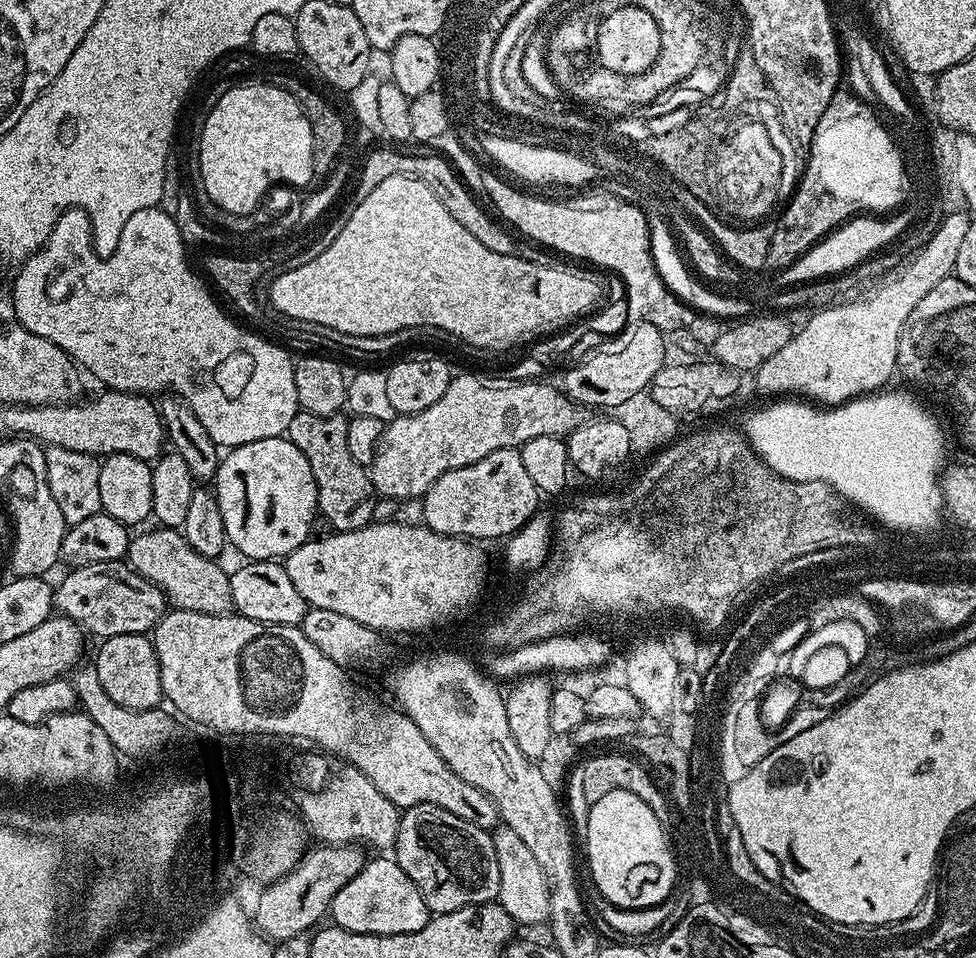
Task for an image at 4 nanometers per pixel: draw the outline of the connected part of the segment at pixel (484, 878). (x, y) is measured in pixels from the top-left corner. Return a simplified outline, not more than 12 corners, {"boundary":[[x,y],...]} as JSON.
{"boundary":[[419,804],[394,859],[429,913],[499,897],[492,832]]}

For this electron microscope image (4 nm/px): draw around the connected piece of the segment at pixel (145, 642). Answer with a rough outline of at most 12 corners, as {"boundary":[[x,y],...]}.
{"boundary":[[147,635],[103,641],[98,682],[118,706],[155,708],[164,691]]}

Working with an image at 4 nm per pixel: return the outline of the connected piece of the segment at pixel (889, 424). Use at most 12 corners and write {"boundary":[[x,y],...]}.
{"boundary":[[912,393],[742,425],[780,477],[898,534],[944,514],[946,438]]}

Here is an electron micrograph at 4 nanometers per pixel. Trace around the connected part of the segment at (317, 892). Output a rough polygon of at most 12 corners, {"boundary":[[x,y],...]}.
{"boundary":[[356,844],[316,847],[261,891],[254,923],[279,942],[315,929],[364,869]]}

